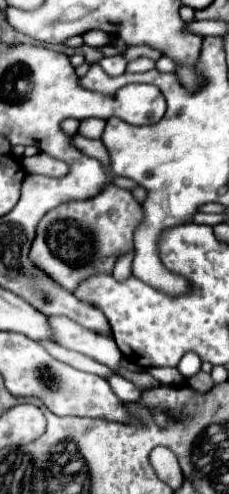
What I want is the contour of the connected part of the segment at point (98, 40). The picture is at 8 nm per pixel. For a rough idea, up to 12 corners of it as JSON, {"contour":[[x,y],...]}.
{"contour":[[90,30],[84,34],[88,46],[108,46],[110,34]]}

